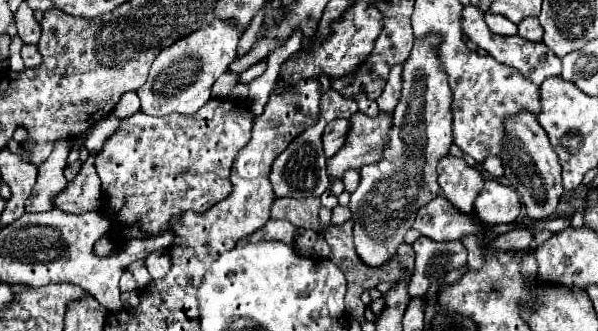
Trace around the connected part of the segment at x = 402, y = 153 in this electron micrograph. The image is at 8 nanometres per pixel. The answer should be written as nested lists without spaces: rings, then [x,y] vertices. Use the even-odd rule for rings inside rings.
[[[436,35],[414,43],[404,63],[404,89],[394,111],[384,155],[376,165],[360,169],[360,185],[352,193],[350,211],[356,253],[370,267],[384,265],[396,257],[396,249],[404,243],[404,235],[412,227],[418,209],[440,195],[436,167],[452,145],[452,95],[448,77],[438,65],[436,45]]]

